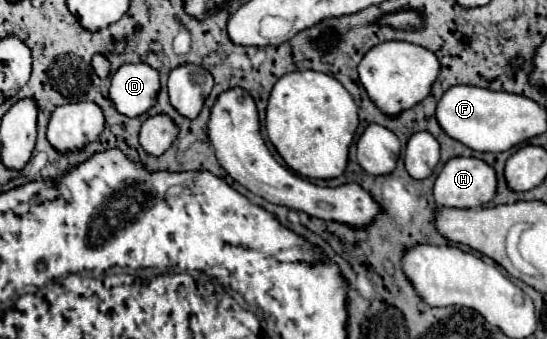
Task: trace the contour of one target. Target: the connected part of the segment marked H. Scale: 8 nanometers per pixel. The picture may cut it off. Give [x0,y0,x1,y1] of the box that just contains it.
[433,158,497,208]

